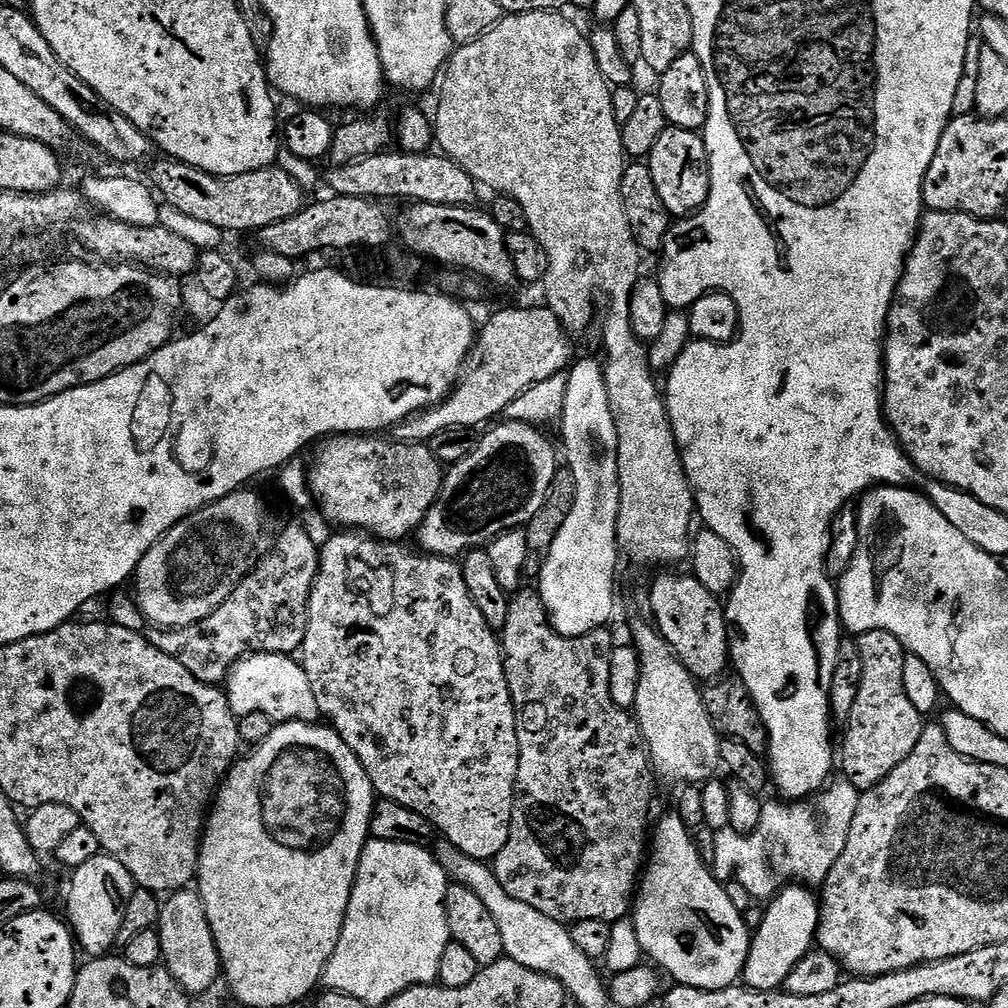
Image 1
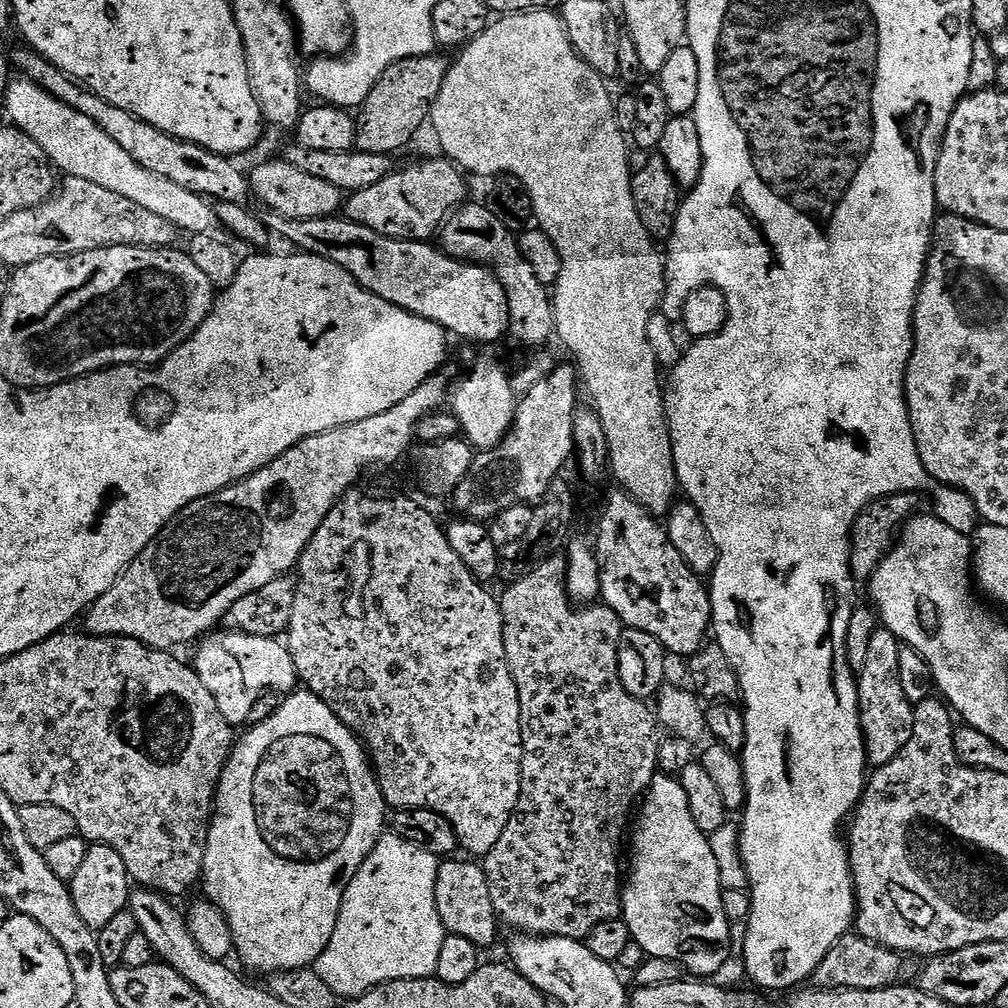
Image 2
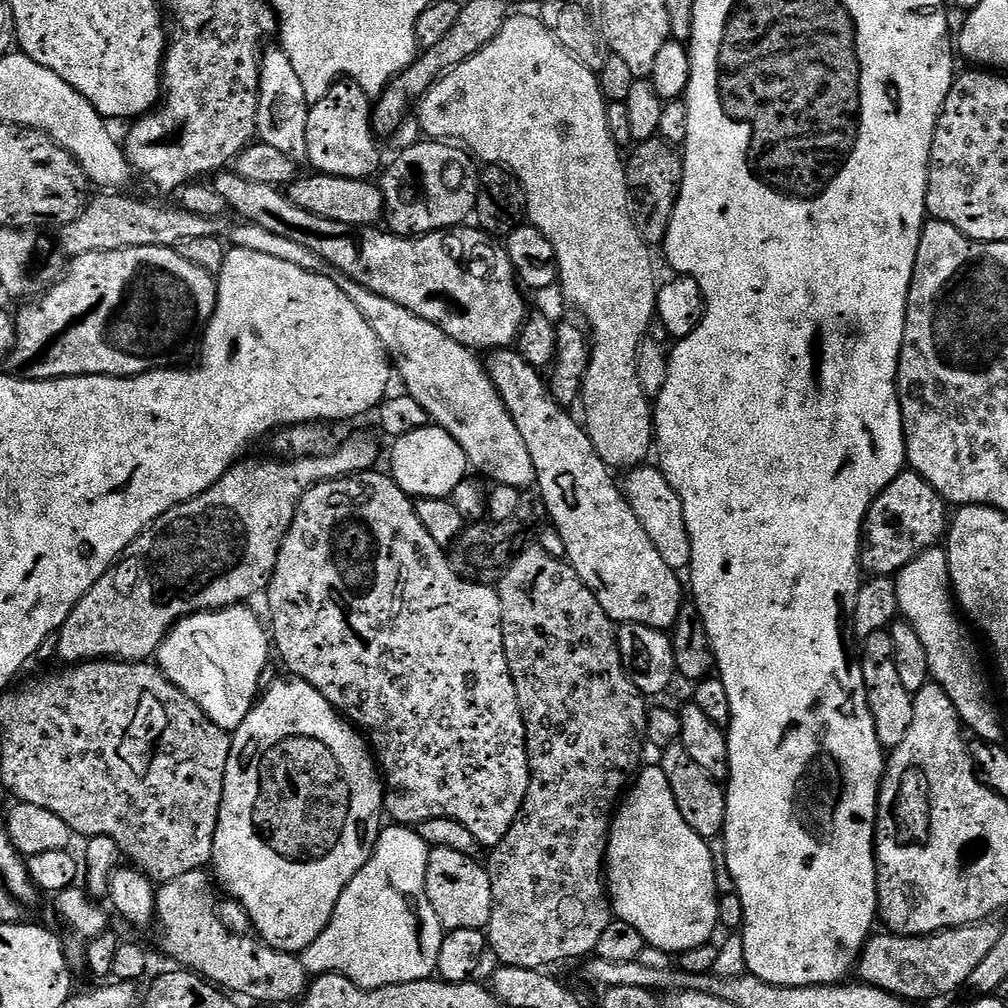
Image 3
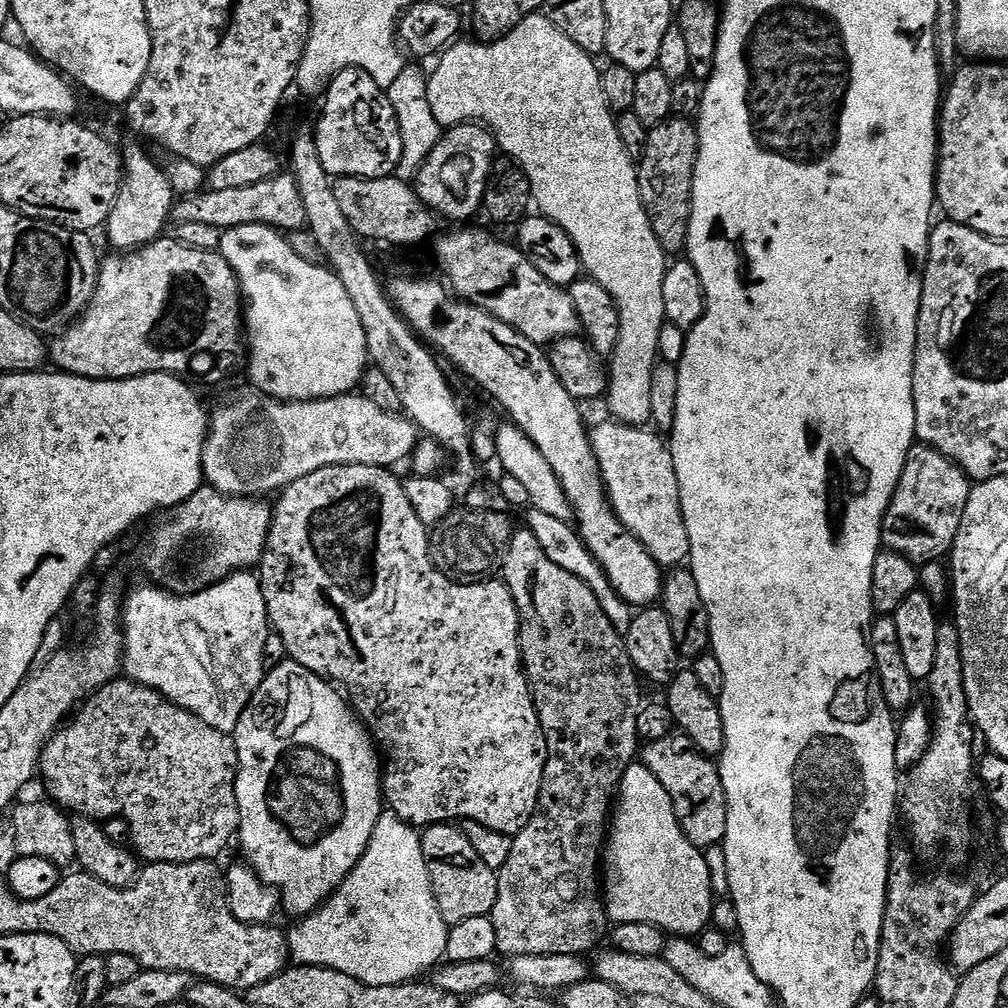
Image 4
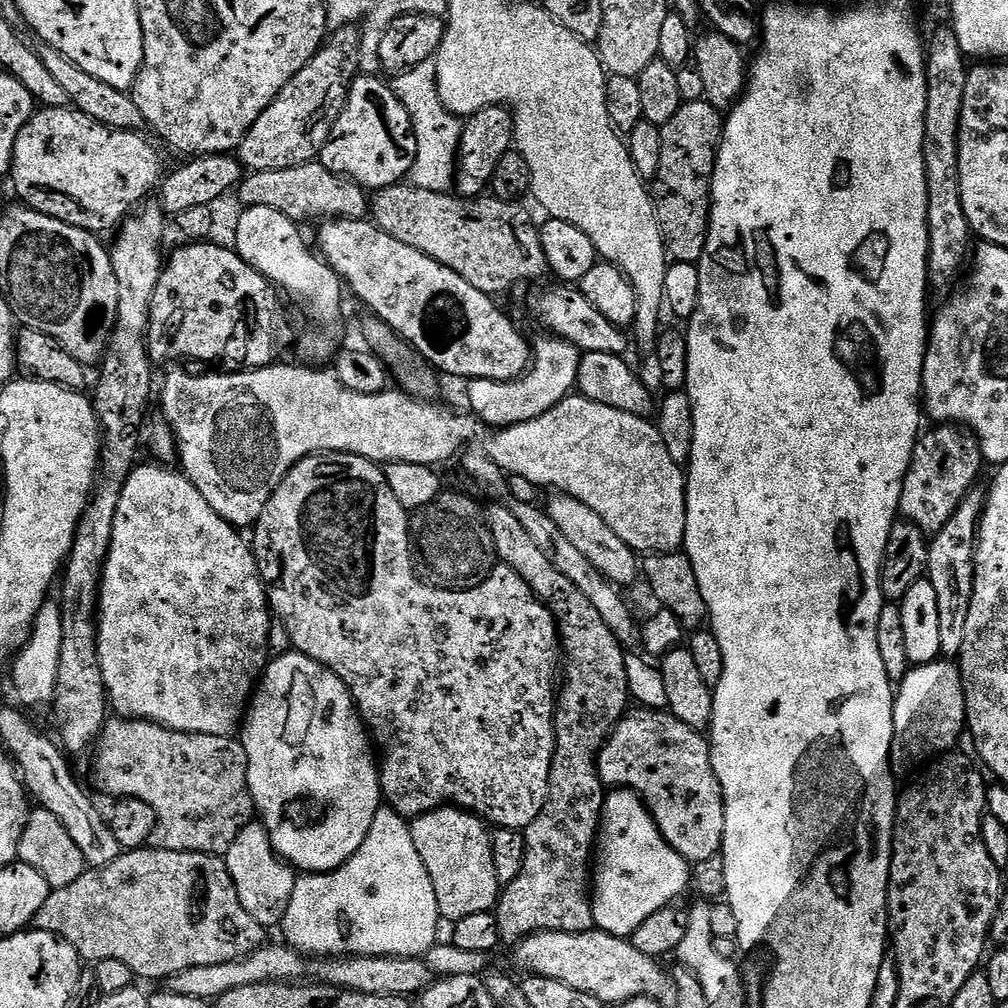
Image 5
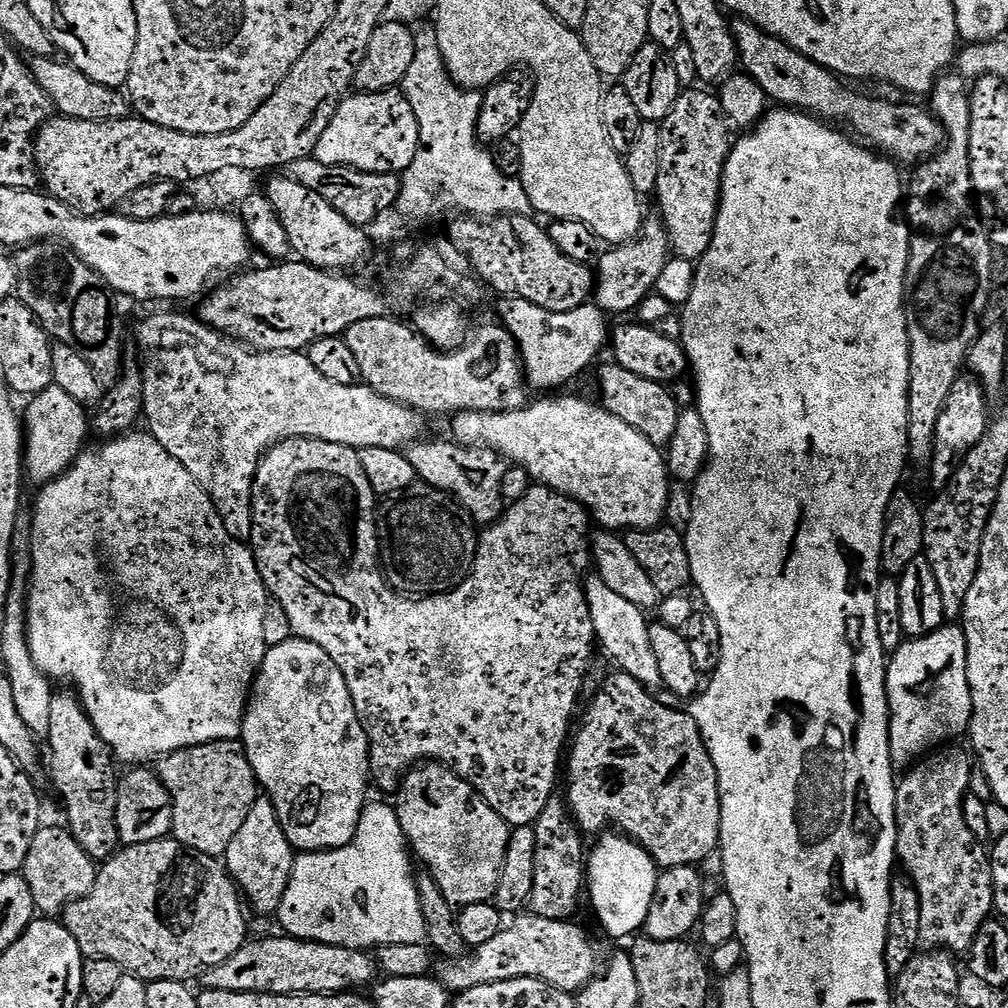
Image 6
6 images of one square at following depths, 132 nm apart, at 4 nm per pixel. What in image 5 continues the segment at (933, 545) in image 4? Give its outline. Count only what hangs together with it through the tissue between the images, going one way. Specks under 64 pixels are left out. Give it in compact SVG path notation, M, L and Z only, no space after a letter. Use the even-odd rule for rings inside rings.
M932 426L917 439L912 451L912 461L902 486L899 515L918 527L925 534L934 534L942 528L958 508L967 492L971 491L976 481L976 460L971 443L963 444L965 433L956 426Z

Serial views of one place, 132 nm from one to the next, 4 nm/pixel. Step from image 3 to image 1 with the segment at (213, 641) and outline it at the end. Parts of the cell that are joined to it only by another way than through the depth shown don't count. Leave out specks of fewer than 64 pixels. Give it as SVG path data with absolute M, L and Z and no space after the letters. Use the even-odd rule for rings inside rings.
M259 652L249 654L240 660L228 673L226 695L228 705L236 717L261 712L274 722L306 720L316 722L321 719L318 698L306 678L303 663L292 661L293 657L280 652Z

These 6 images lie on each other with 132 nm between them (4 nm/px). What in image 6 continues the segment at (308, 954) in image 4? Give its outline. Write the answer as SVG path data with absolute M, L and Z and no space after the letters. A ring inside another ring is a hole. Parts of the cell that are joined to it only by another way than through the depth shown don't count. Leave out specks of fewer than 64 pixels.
M365 803L358 830L349 844L331 848L328 852L297 855L286 894L280 903L278 919L284 927L281 929L298 940L314 940L319 944L361 950L379 950L386 944L423 944L426 940L426 926L418 902L412 864L414 860L404 839L395 807L391 803Z

